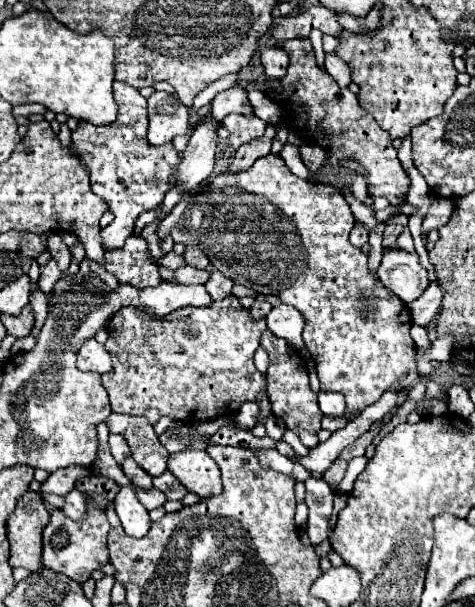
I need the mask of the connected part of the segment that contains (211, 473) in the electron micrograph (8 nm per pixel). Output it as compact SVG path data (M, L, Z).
M186 449L172 453L168 459L168 471L172 471L190 493L200 497L212 497L222 491L220 469L206 451Z

